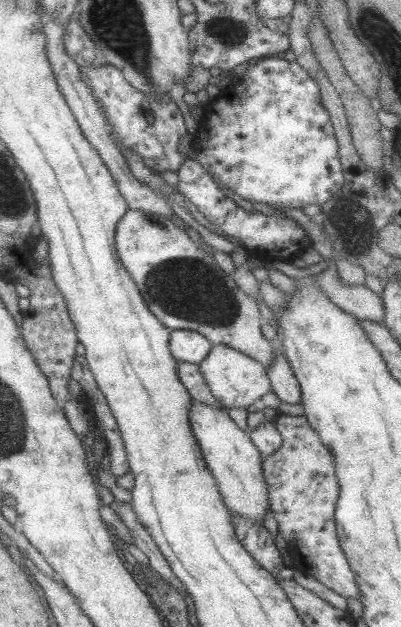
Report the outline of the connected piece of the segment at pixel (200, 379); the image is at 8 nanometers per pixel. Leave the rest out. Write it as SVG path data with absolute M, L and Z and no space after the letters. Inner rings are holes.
M180 362L179 372L181 373L182 381L188 386L193 397L201 403L222 409L228 409L214 394L212 386L206 379L206 374L202 370L201 364L190 362Z

